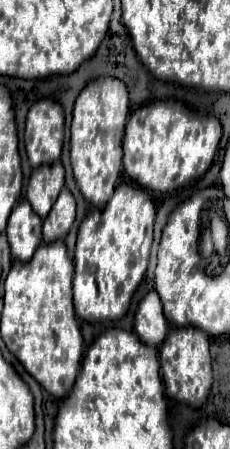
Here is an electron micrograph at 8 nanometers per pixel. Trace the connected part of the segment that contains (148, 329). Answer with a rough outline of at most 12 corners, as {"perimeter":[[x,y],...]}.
{"perimeter":[[150,290],[138,304],[134,332],[160,346],[168,334],[162,302]]}

